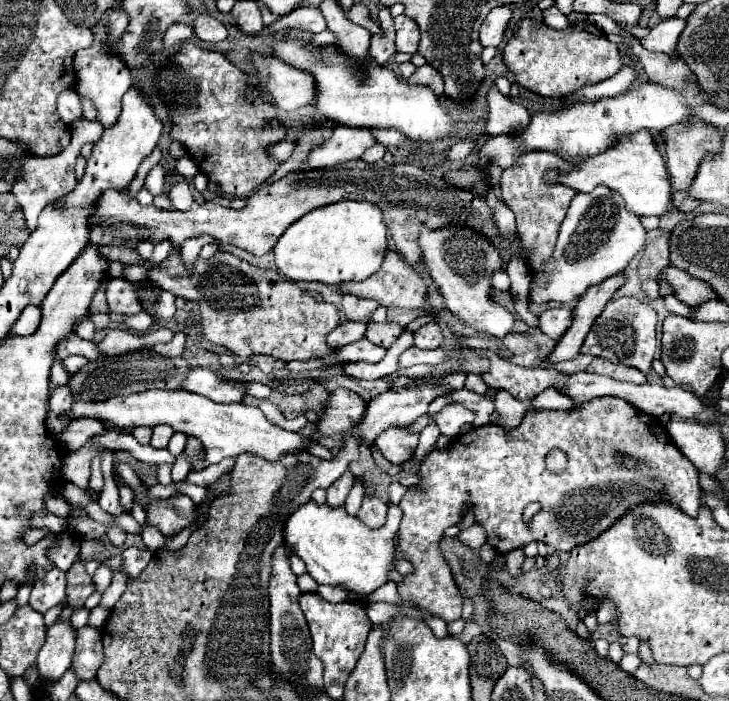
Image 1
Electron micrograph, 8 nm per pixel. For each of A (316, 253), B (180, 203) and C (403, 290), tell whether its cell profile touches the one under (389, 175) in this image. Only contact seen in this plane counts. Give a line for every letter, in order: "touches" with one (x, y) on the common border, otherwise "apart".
A: touches (337, 201)
B: touches (183, 209)
C: touches (401, 256)

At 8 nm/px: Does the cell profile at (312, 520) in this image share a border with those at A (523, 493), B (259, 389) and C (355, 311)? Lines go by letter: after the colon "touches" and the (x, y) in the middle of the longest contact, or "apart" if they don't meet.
A: touches (398, 528)
B: apart
C: apart

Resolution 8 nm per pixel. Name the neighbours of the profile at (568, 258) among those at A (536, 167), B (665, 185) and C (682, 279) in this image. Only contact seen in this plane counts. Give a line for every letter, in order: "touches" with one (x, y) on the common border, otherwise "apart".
A: touches (557, 236)
B: touches (617, 192)
C: apart

